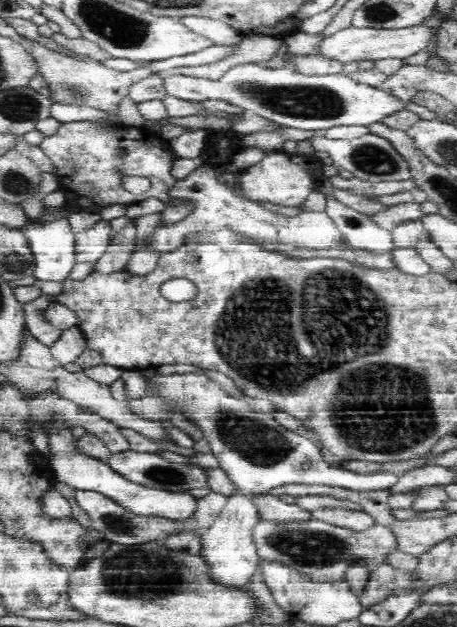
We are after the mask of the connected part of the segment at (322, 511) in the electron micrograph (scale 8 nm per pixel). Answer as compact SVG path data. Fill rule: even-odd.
M333 505L320 506L311 512L311 519L321 519L331 521L333 524L343 525L343 527L362 529L373 524L373 517L361 509L351 507L335 507Z

